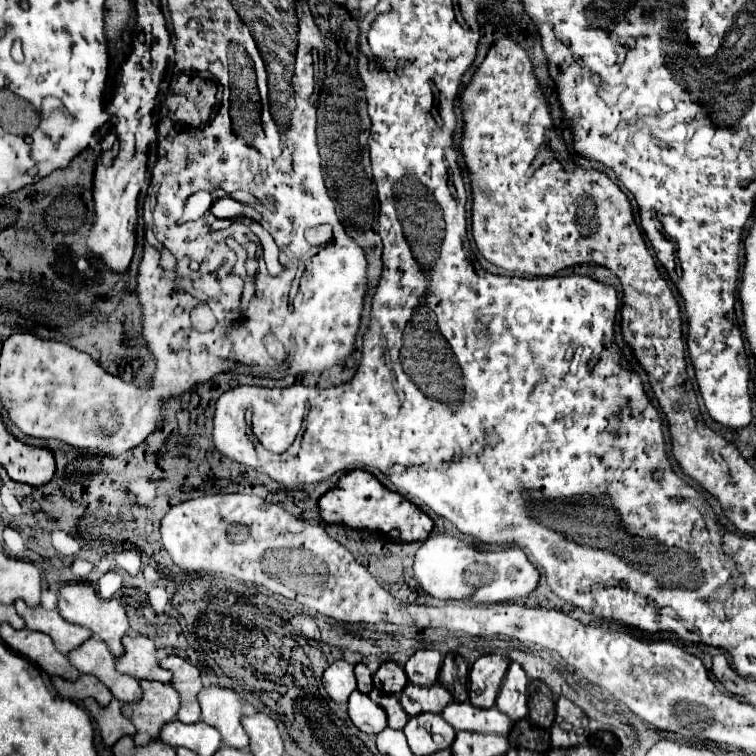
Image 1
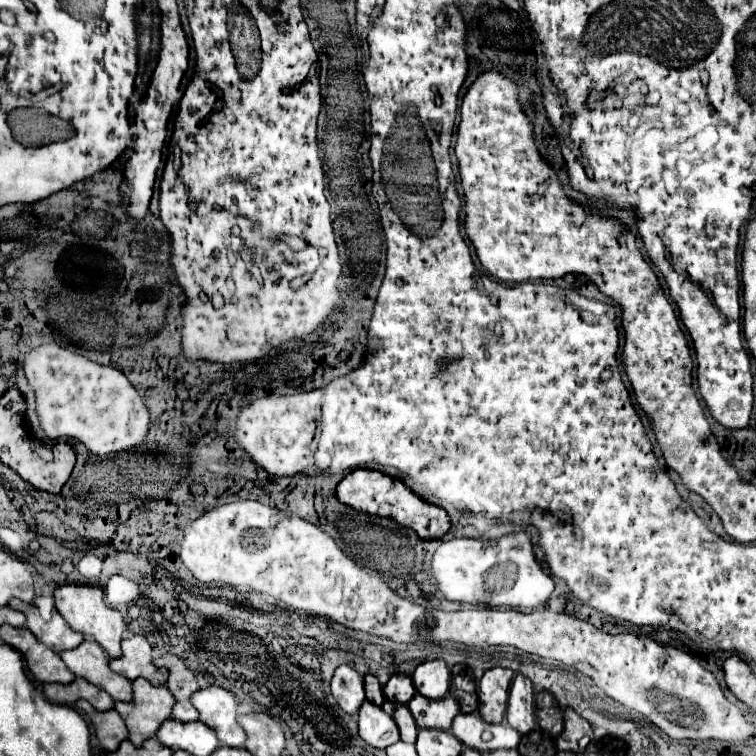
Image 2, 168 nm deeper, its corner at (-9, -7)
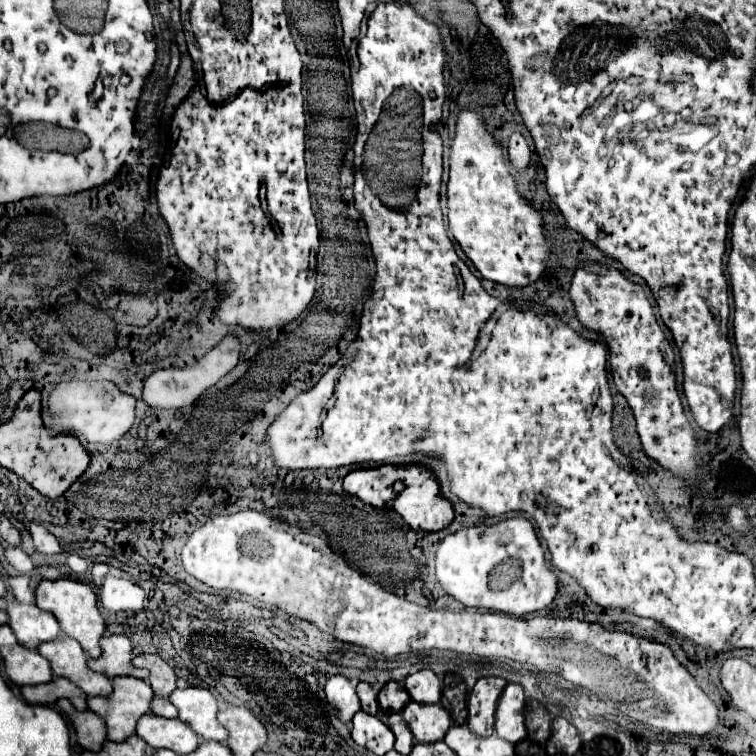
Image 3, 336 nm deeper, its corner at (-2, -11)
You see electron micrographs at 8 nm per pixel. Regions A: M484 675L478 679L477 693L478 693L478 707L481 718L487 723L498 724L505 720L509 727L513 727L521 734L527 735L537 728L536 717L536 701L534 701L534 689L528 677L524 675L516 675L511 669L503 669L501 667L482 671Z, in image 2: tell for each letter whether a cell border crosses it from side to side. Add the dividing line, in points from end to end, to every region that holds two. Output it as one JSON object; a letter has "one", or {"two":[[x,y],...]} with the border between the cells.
{"A":{"two":[[514,677],[510,681],[506,697],[505,719]]}}

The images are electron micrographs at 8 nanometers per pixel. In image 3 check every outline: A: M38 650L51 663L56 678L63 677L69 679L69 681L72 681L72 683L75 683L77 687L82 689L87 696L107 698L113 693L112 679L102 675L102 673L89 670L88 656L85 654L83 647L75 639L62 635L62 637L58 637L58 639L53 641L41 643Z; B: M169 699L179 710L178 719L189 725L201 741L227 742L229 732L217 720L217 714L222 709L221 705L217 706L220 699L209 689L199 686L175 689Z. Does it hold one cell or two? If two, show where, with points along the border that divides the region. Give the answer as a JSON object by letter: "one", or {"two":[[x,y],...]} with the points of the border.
{"A":"one","B":"one"}

